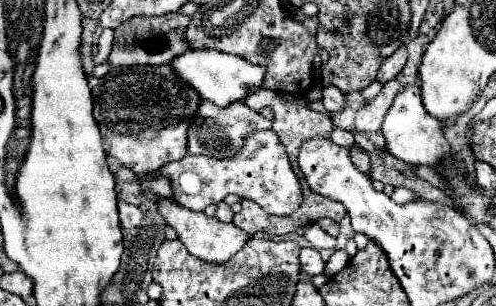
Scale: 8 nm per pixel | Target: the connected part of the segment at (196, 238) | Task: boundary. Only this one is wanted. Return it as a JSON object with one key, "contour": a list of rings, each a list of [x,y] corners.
{"contour":[[[161,200],[159,204],[159,210],[161,210],[161,216],[167,220],[169,226],[173,226],[177,230],[177,236],[179,240],[185,244],[185,248],[205,260],[205,262],[211,262],[211,264],[221,264],[221,262],[227,262],[231,260],[231,256],[235,252],[239,252],[245,242],[249,240],[249,234],[245,234],[243,230],[239,230],[235,224],[223,224],[223,222],[217,222],[217,218],[209,218],[205,216],[203,212],[197,214],[193,210],[185,210],[185,206],[177,204],[177,202],[171,202],[171,200]]]}

